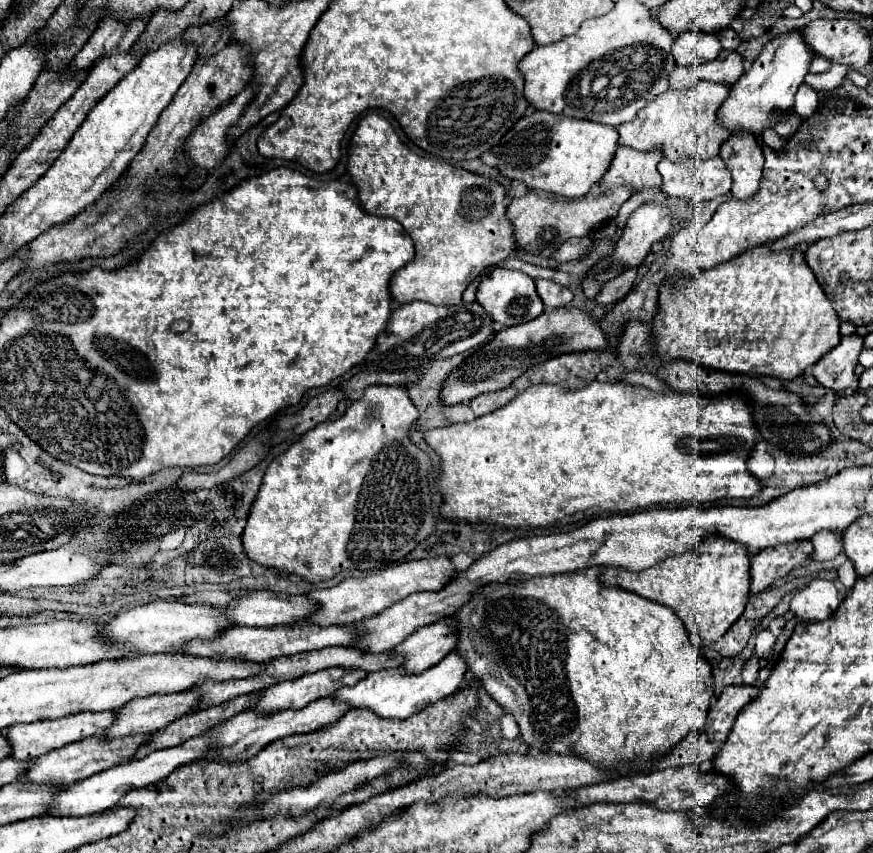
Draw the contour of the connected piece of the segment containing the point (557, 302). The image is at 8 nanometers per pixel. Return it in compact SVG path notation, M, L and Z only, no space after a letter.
M537 280L535 284L537 284L537 294L541 296L541 300L547 308L567 306L573 300L573 292L553 280Z

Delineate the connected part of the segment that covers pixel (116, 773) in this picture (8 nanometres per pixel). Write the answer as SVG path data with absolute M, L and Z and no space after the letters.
M197 736L191 738L179 746L173 748L163 748L163 750L155 750L149 756L141 758L141 760L133 760L127 764L117 764L109 770L97 772L85 780L79 780L71 786L67 786L65 790L59 790L53 794L53 802L47 806L47 810L41 816L55 816L55 818L63 818L63 816L89 816L89 814L101 814L103 810L115 806L129 790L135 790L137 786L149 786L149 782L159 782L161 778L169 776L177 766L189 764L193 762L193 758L197 758L197 754L201 754L201 750L205 750L205 746L213 746L209 738L205 736Z

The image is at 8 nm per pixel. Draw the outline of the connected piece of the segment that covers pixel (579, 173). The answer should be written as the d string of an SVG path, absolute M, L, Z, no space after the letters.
M535 110L523 116L513 130L501 138L493 152L499 158L497 168L509 180L523 180L527 188L539 192L581 198L609 170L617 150L617 140L619 134L613 126Z

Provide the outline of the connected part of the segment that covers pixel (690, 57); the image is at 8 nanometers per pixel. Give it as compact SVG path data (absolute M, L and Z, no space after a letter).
M701 30L681 32L673 42L673 56L677 66L693 66L713 62L721 52L721 42L715 34L705 34Z

